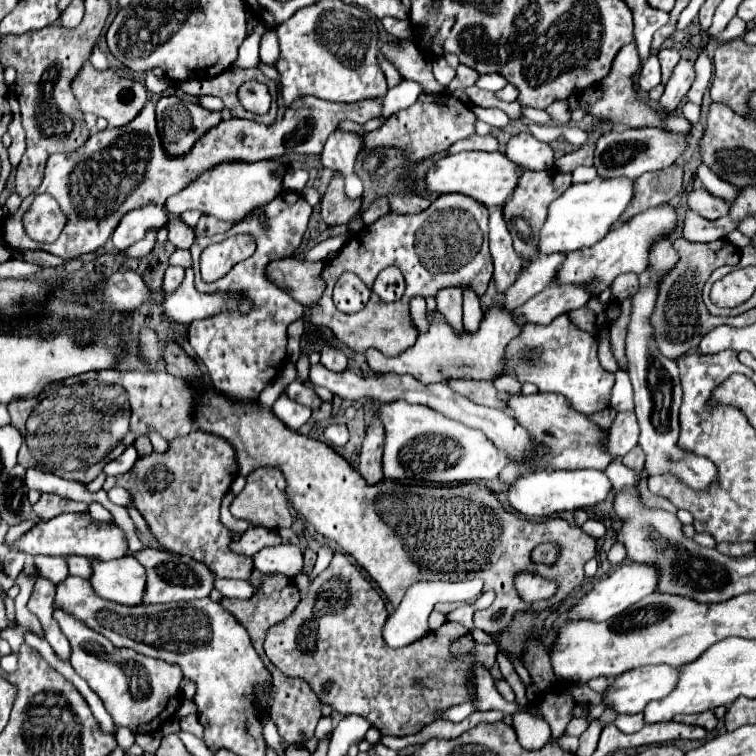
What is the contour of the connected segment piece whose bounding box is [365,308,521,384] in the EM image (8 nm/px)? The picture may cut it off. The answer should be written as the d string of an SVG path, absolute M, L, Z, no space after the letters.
M505 308L489 310L489 314L483 318L481 328L479 328L477 334L467 334L465 332L459 338L451 330L451 326L447 322L443 322L439 312L429 316L429 322L431 322L429 332L427 334L419 332L419 338L417 338L415 346L411 346L409 350L405 350L397 358L387 358L377 348L369 348L365 352L365 358L371 366L371 370L375 370L379 374L385 374L385 372L413 374L415 378L419 378L425 384L445 382L449 378L463 378L463 376L493 382L493 378L503 372L503 356L505 356L507 344L515 336L519 336L519 332L521 332L521 326L517 326L513 322L511 312L507 312Z

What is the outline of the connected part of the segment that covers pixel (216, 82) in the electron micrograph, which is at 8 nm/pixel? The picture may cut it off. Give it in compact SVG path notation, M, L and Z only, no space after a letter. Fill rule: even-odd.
M257 68L223 72L223 74L219 74L215 78L209 78L209 80L181 82L179 88L183 92L187 92L187 94L193 94L193 96L217 96L217 98L221 98L225 102L225 108L237 118L247 118L247 120L255 120L255 122L261 122L261 124L275 122L275 114L277 114L277 84L273 80L265 78ZM252 79L269 86L269 90L271 90L273 102L271 102L269 114L261 114L261 116L259 114L251 114L251 112L245 112L243 106L239 106L237 88L241 86L241 82L247 82Z

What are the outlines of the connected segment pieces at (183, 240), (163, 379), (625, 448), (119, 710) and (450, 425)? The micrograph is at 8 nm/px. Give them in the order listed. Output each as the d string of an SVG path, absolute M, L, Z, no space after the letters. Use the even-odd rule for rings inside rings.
M171 216L167 228L169 228L169 242L171 242L175 248L189 248L189 246L193 244L195 232L193 232L193 228L189 228L181 218Z
M125 372L121 386L129 394L131 402L131 428L123 444L129 446L137 436L147 436L149 428L155 428L167 442L177 436L187 436L191 432L191 414L195 412L195 390L185 380L169 372Z
M619 412L613 420L613 426L609 428L607 438L607 450L611 458L623 458L633 446L637 446L639 438L639 426L633 412Z
M61 608L55 610L55 618L57 618L63 634L71 642L71 658L69 658L71 666L91 686L91 690L103 700L103 704L115 724L127 726L135 734L143 734L143 732L147 732L145 724L149 724L155 718L159 718L159 720L165 718L163 710L169 704L169 698L171 698L171 714L175 714L175 710L179 706L179 682L183 680L179 666L171 666L163 660L143 656L141 666L133 668L129 672L123 666L119 666L117 662L113 662L113 656L109 652L133 652L133 650L113 648L105 636L97 634L85 622L81 622L79 618L71 616L69 612L65 612Z
M395 400L381 404L375 410L375 416L381 420L385 428L385 478L415 478L437 484L493 480L507 466L507 454L497 450L483 432L473 430L457 420L451 420L429 406Z

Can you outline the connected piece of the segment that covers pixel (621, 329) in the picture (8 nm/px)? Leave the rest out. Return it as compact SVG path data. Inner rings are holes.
M623 300L619 304L621 314L619 318L611 324L611 346L613 346L613 354L619 362L619 368L627 370L627 358L625 358L625 330L629 324L629 314L631 314L631 300Z

